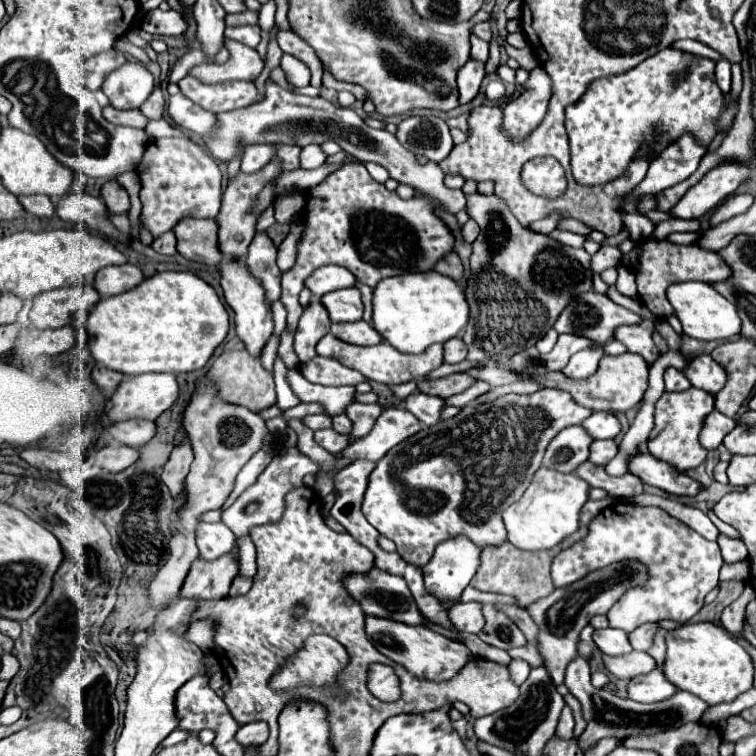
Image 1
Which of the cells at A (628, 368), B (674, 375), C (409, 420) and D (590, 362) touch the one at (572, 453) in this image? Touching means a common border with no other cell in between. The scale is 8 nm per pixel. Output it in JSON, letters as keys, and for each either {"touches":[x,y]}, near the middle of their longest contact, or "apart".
{"A":"apart","B":"apart","C":"apart","D":"apart"}

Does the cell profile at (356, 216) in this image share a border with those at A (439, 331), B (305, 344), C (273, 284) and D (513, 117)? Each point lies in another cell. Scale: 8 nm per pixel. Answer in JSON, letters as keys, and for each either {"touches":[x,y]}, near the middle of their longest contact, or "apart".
{"A":{"touches":[402,273]},"B":{"touches":[298,319]},"C":{"touches":[280,286]},"D":"apart"}

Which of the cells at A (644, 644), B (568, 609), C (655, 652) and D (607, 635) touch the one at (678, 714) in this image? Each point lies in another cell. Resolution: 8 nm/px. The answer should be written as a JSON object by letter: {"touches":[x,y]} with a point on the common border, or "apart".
{"A":"apart","B":{"touches":[575,652]},"C":"apart","D":{"touches":[593,639]}}

